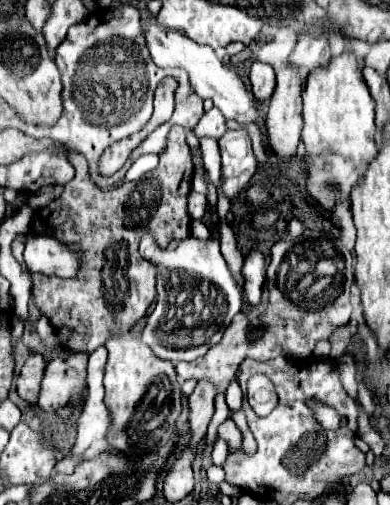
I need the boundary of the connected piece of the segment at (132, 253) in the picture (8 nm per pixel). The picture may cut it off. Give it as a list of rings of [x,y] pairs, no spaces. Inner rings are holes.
[[[183,129],[169,131],[167,149],[161,153],[159,165],[153,171],[149,171],[145,177],[137,181],[117,185],[109,191],[99,189],[91,181],[88,164],[83,155],[73,151],[69,157],[77,171],[75,179],[65,185],[65,191],[59,199],[55,199],[47,207],[37,209],[33,213],[31,231],[37,235],[55,237],[65,247],[71,247],[71,251],[77,251],[81,255],[81,267],[79,267],[79,273],[69,279],[33,273],[33,297],[35,297],[35,305],[39,307],[41,315],[47,317],[53,329],[57,331],[61,349],[91,353],[99,345],[105,345],[109,337],[129,331],[145,315],[147,307],[153,303],[157,295],[155,293],[155,271],[157,269],[155,265],[151,265],[137,253],[139,241],[143,233],[151,233],[155,239],[183,239],[183,235],[189,235],[191,217],[187,213],[187,195],[191,191],[193,165],[191,165],[189,145],[185,141]]]

